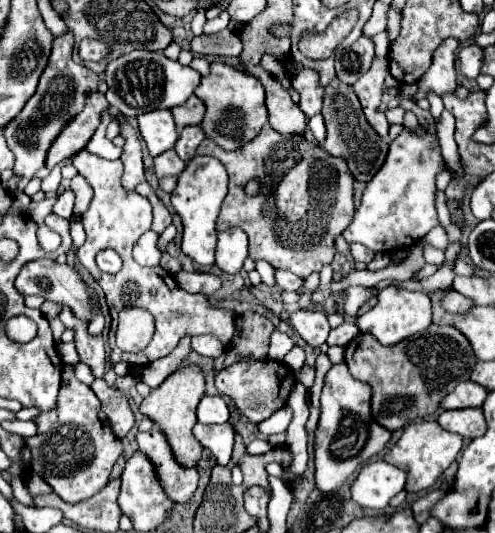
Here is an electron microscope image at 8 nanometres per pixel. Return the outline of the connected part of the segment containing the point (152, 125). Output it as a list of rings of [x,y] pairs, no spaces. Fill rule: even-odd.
[[[153,110],[137,116],[139,132],[149,148],[151,156],[159,156],[171,150],[177,142],[177,128],[169,110]]]

